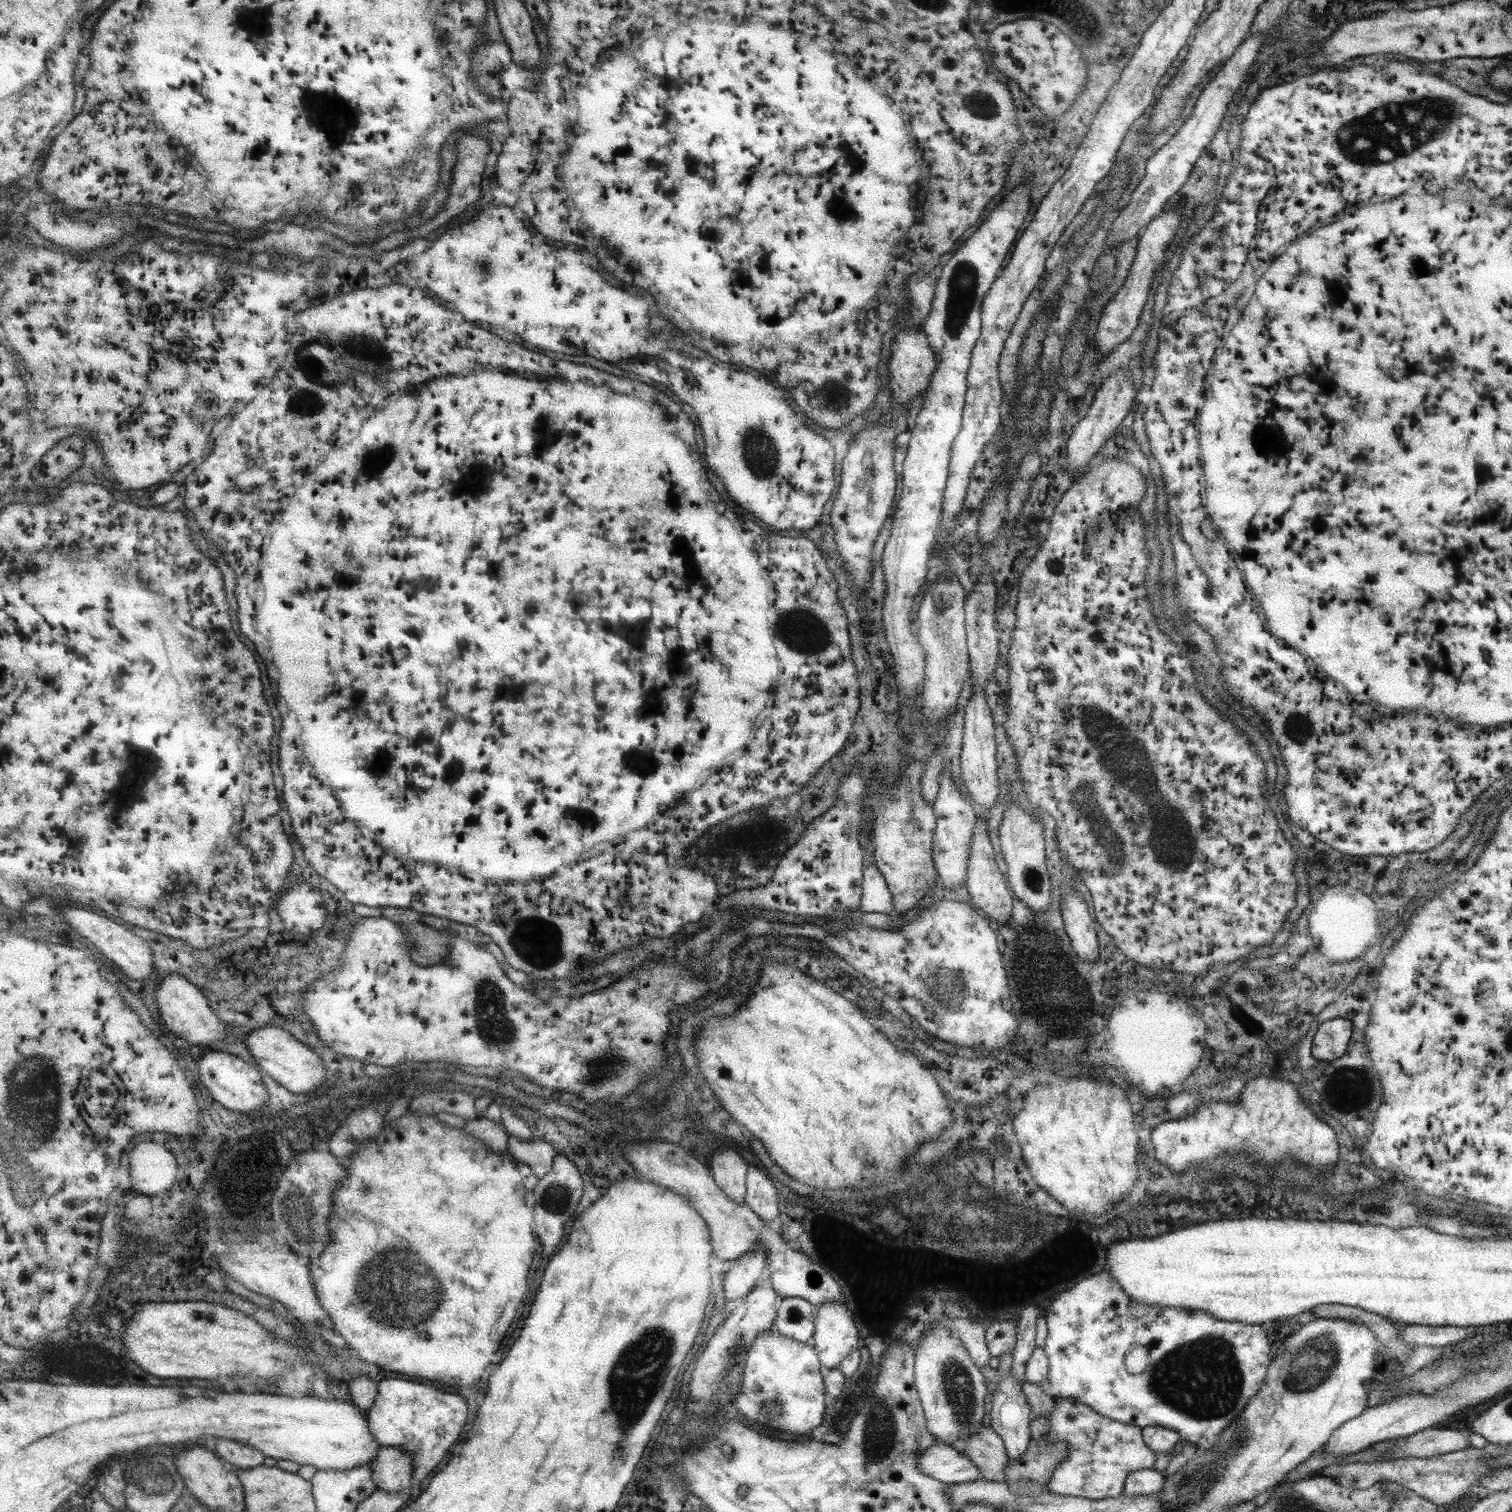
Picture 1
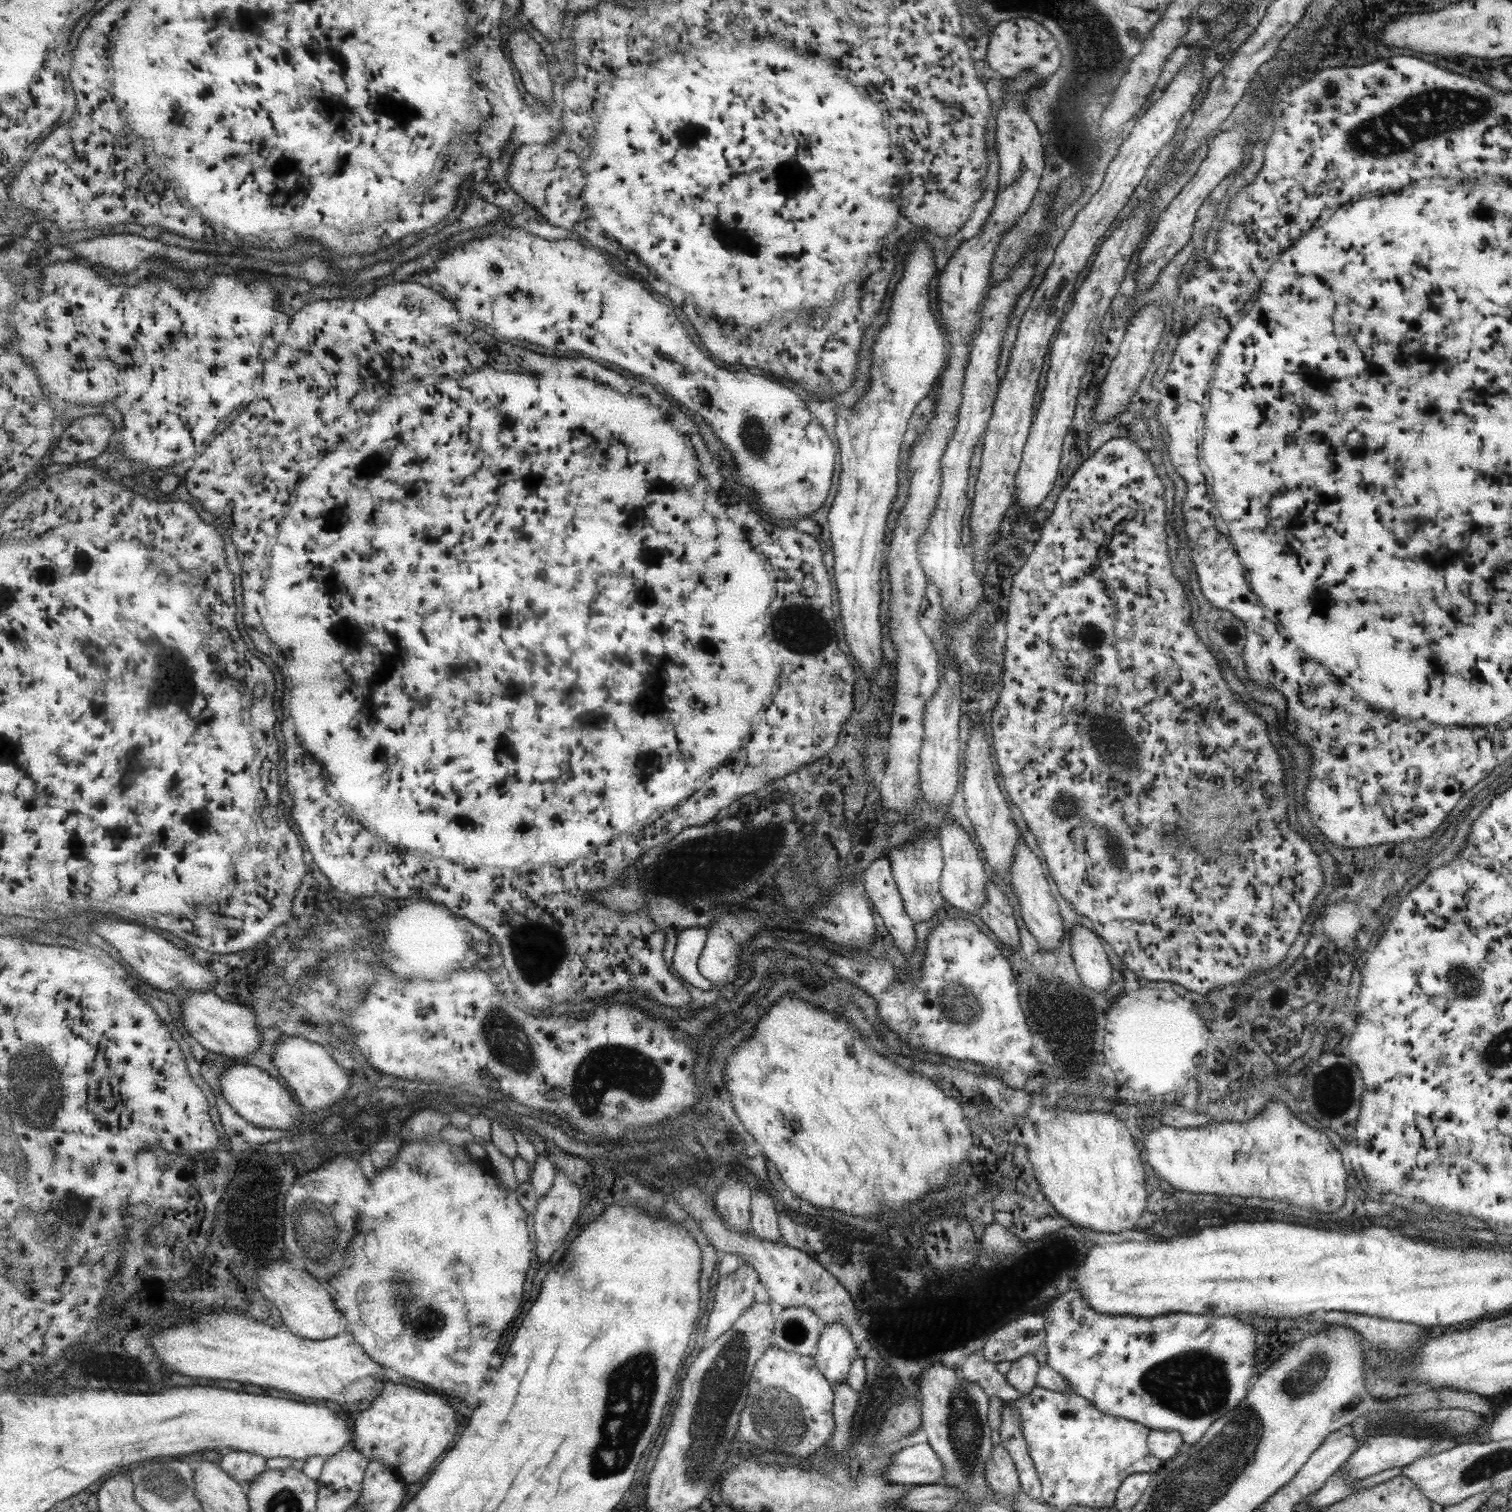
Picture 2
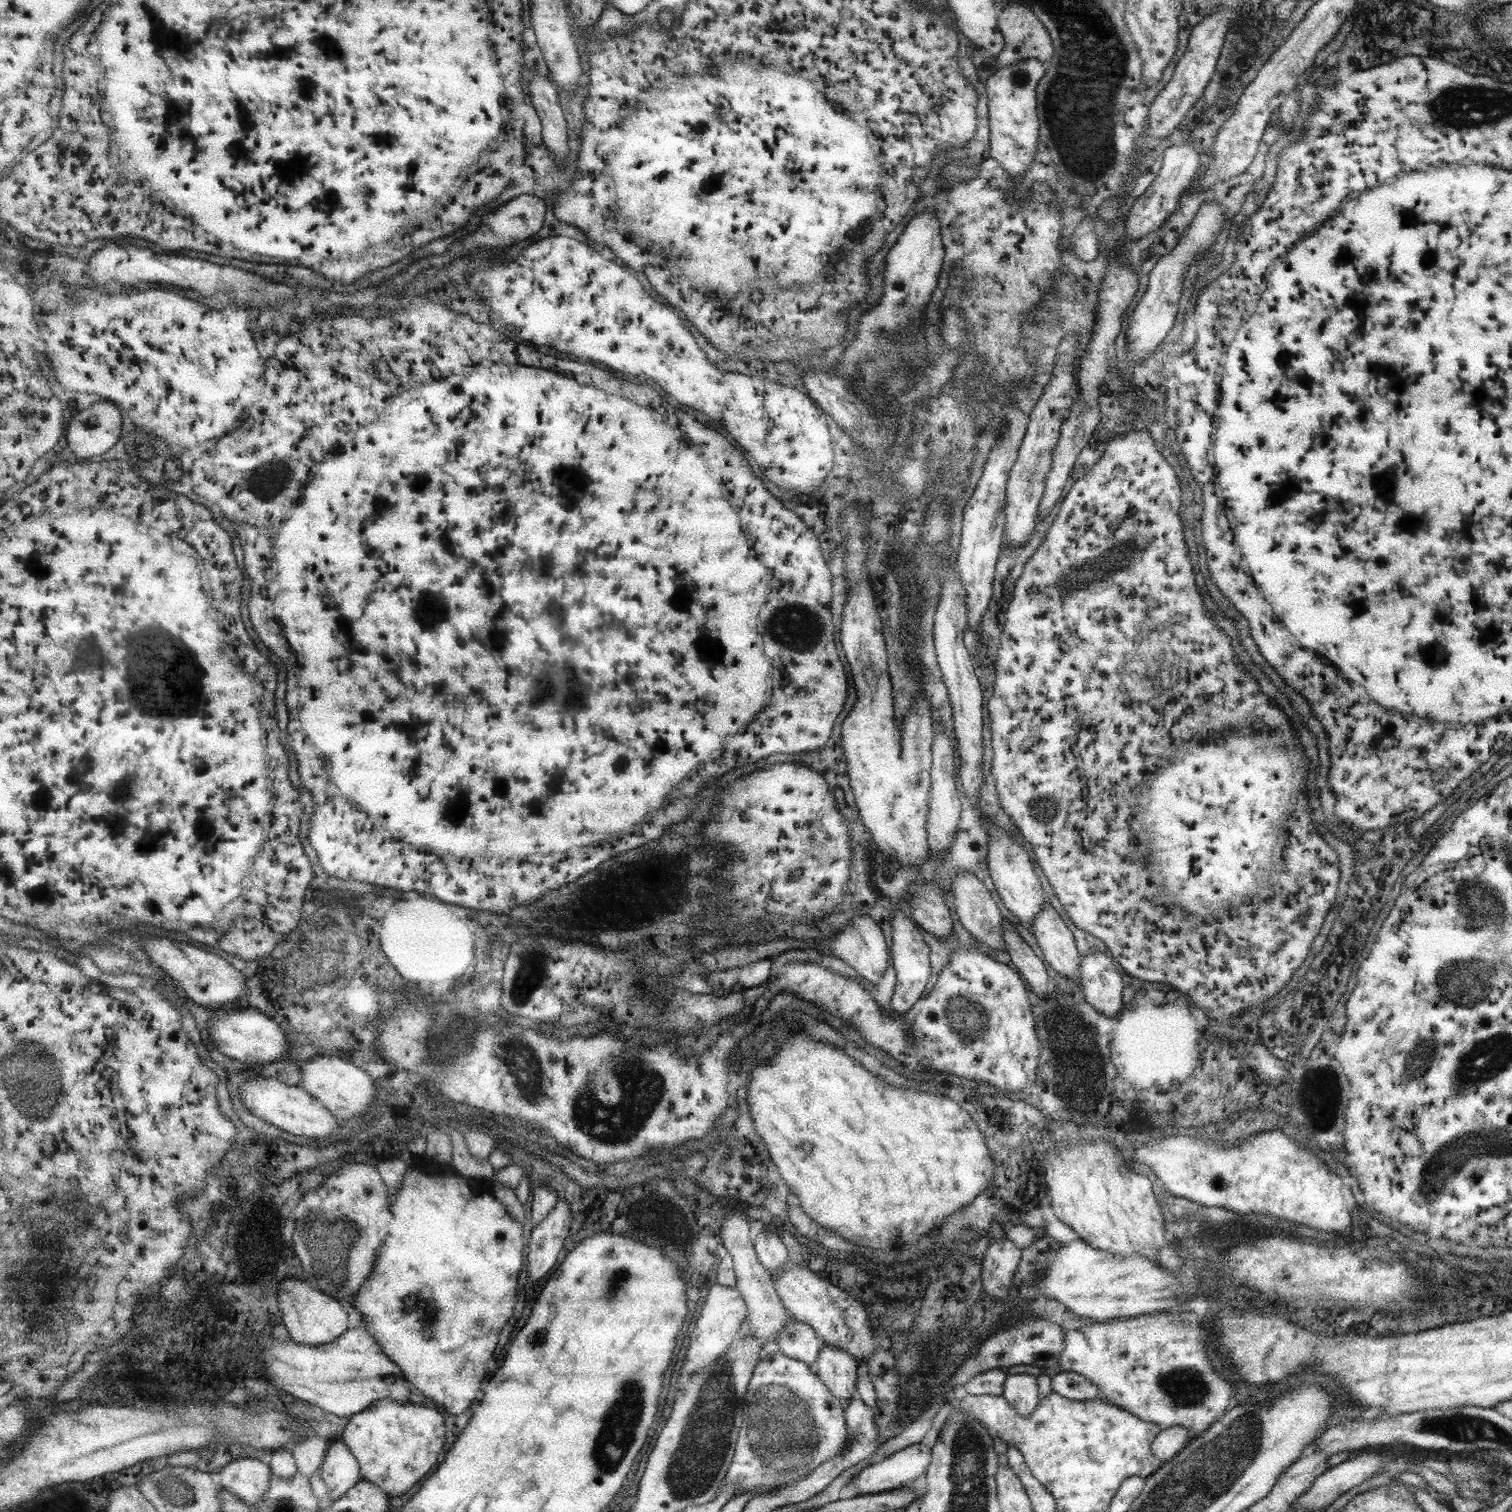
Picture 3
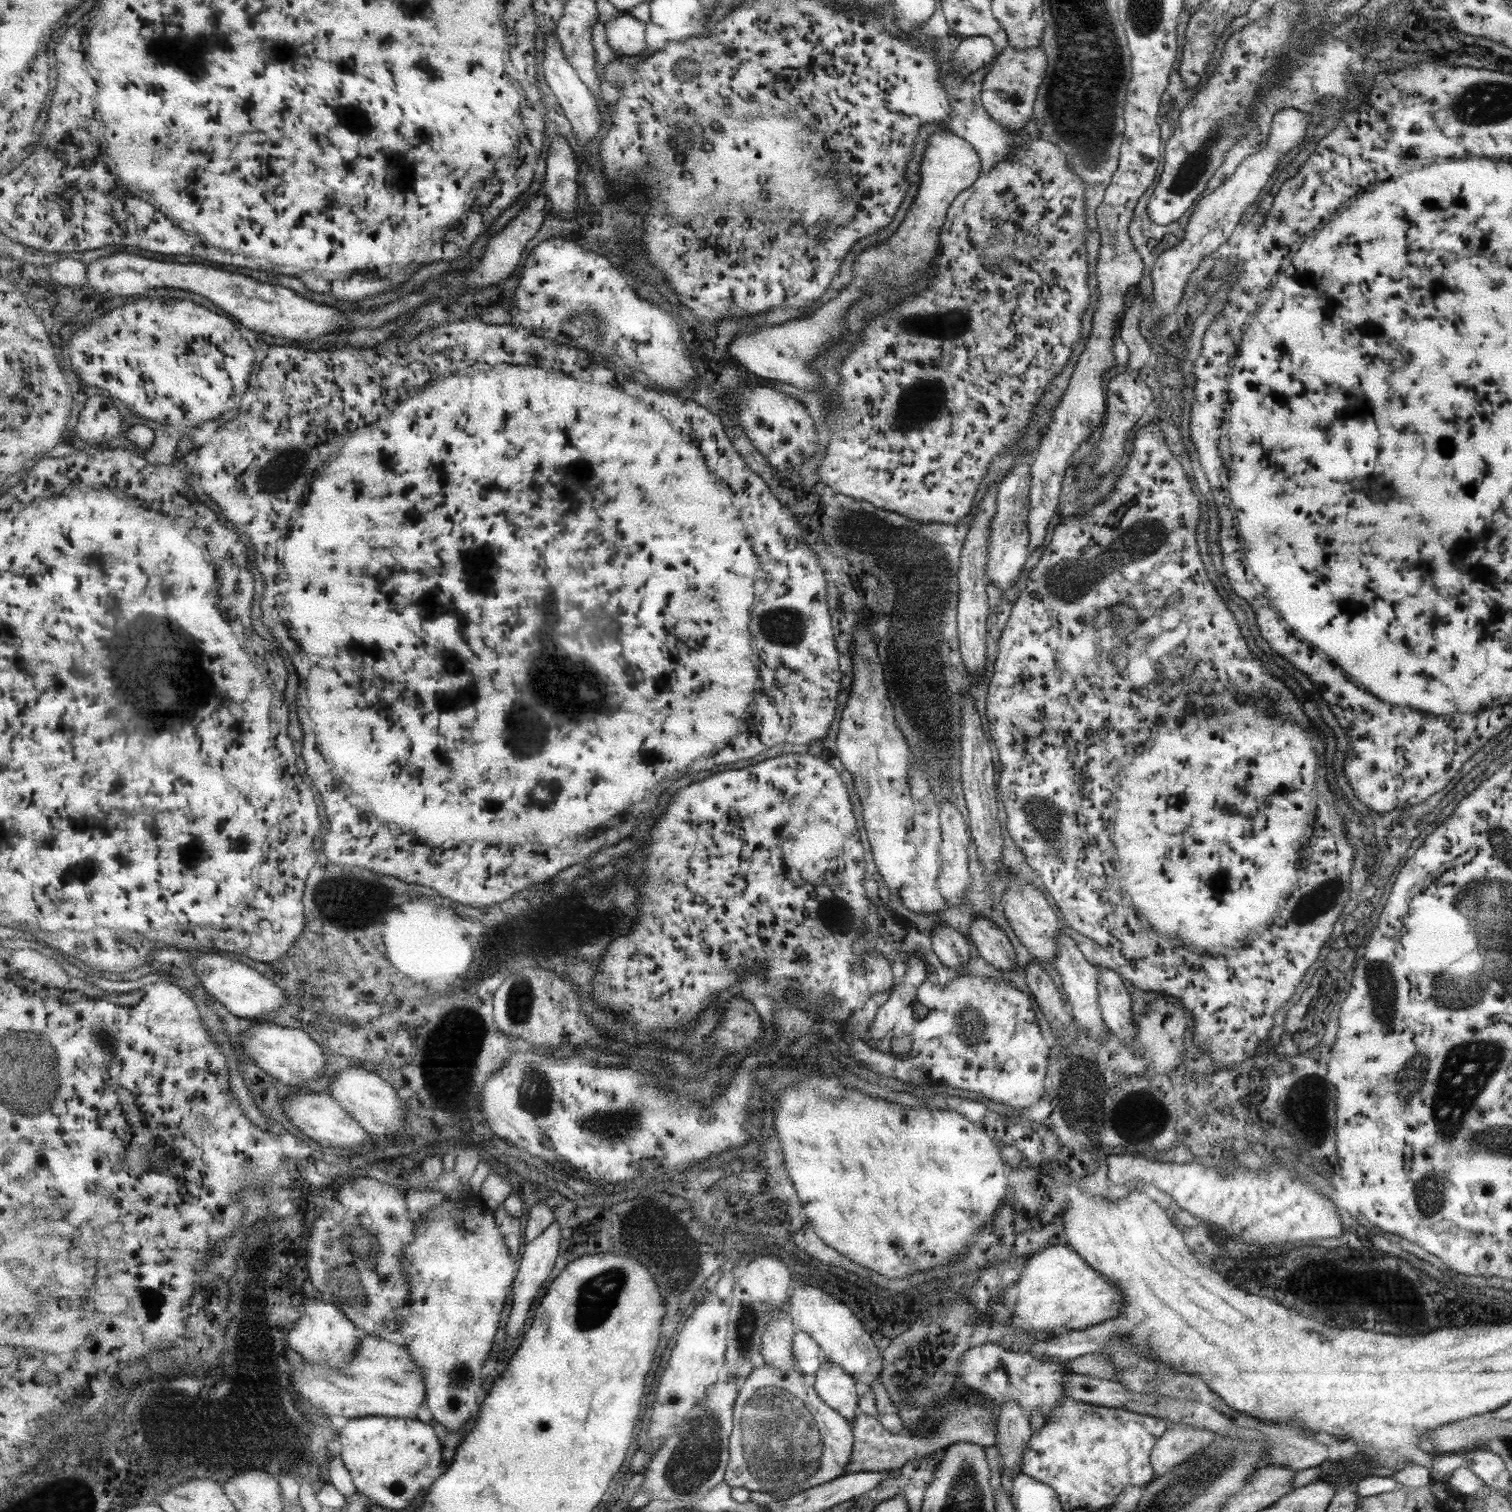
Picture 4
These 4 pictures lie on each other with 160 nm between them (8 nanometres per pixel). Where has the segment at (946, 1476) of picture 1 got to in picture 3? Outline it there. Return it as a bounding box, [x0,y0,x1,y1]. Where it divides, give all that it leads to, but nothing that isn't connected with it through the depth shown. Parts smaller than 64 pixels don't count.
[849,1443,930,1495]

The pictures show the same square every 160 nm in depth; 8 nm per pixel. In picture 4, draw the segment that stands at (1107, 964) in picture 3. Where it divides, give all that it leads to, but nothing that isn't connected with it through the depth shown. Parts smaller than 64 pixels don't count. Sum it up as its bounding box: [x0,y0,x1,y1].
[1095,966,1137,1044]

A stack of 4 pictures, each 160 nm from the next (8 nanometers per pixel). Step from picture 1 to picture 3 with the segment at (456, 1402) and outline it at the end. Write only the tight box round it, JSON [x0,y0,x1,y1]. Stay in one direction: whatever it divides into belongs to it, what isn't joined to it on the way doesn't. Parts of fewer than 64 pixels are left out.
[342,1398,447,1498]

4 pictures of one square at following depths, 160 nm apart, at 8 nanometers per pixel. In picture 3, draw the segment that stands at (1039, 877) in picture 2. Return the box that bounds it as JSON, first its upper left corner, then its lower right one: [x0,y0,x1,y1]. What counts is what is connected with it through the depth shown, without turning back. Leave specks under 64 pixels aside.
[1030,900,1083,981]

